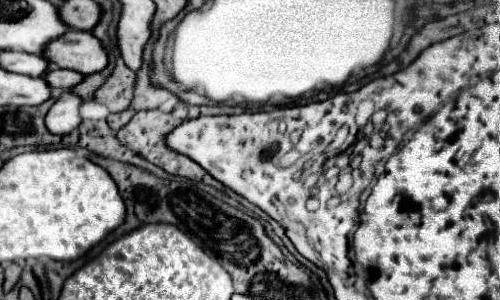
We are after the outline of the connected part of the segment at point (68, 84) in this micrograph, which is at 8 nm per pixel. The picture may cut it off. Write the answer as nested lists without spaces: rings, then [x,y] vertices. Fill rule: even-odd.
[[[49,69],[43,79],[47,81],[47,85],[51,87],[65,87],[65,89],[71,89],[73,85],[77,85],[83,75],[79,75],[77,71],[69,71],[69,69]]]

